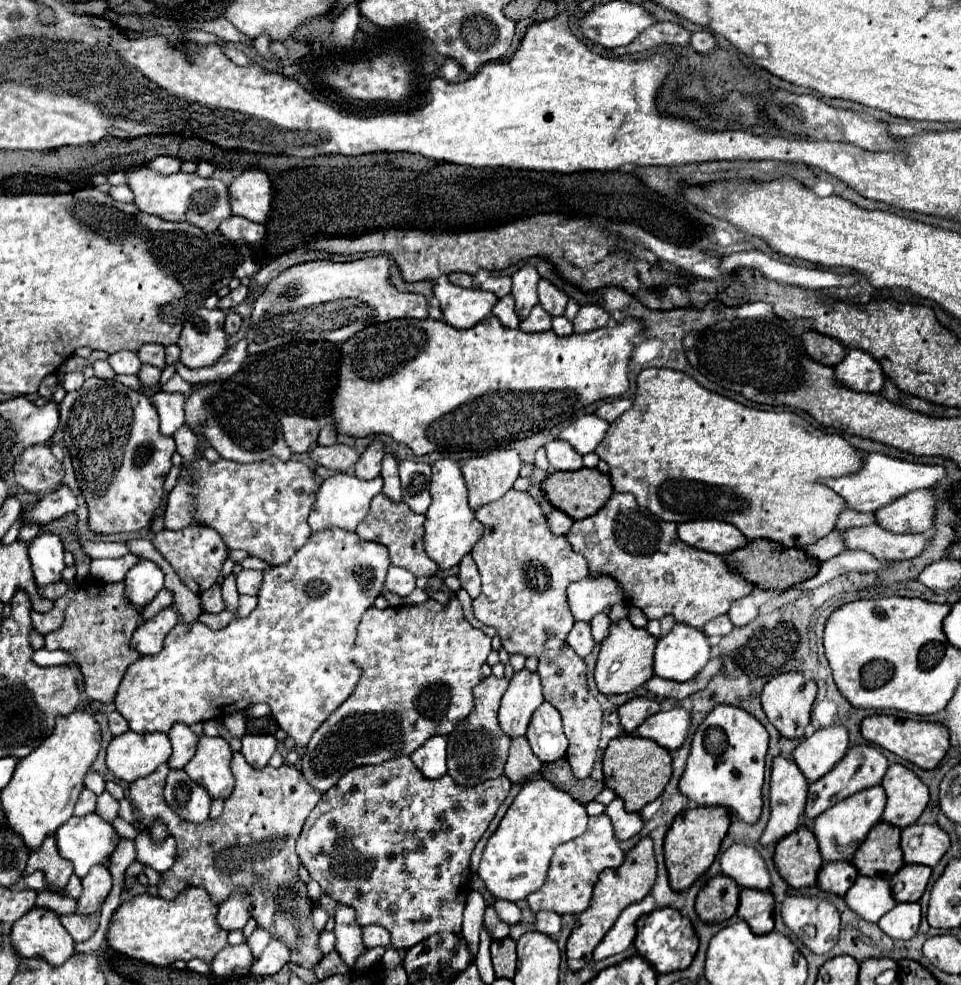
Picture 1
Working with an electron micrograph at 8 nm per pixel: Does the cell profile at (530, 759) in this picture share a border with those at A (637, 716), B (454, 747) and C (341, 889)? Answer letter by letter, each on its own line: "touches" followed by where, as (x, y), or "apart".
A: apart
B: touches (507, 755)
C: touches (508, 778)

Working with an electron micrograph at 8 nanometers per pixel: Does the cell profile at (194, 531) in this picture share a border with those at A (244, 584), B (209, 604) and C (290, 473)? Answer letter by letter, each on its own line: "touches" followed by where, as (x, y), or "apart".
A: apart
B: touches (208, 588)
C: touches (204, 525)

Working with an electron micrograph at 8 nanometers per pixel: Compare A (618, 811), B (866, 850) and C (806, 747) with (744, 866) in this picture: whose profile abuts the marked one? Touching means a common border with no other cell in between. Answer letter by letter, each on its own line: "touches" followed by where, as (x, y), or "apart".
A: apart
B: apart
C: apart

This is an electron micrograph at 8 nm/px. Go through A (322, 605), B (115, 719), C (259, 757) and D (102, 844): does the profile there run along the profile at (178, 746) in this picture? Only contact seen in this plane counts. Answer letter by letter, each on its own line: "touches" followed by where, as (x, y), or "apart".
A: touches (178, 722)
B: apart
C: apart
D: apart

